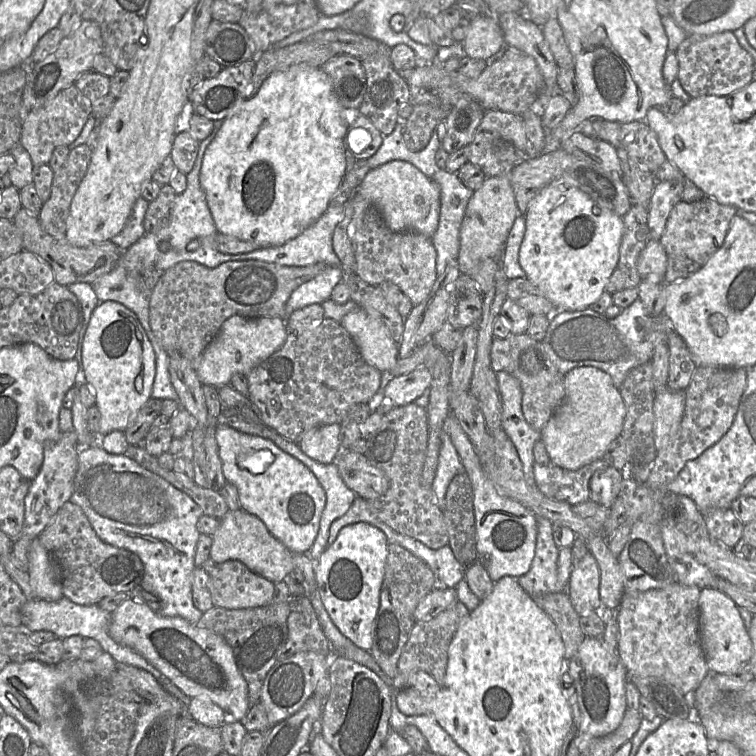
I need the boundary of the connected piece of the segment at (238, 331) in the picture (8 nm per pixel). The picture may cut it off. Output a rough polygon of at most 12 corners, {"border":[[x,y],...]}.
{"border":[[278,317],[228,318],[194,365],[202,385],[230,384],[278,351]]}

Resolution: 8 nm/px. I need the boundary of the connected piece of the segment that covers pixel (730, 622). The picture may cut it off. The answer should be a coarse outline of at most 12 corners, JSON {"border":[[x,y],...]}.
{"border":[[705,587],[700,641],[710,673],[736,671],[752,642],[736,603]]}

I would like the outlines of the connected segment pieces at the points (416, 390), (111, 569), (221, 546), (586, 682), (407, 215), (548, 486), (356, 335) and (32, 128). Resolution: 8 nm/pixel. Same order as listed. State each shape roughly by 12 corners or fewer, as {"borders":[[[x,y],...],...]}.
{"borders":[[[420,365],[409,374],[393,377],[384,397],[394,407],[419,398],[431,380]],[[63,504],[38,539],[63,596],[94,605],[143,580],[139,556]],[[228,510],[212,535],[215,563],[238,560],[273,583],[300,569],[312,561],[290,551],[258,517]],[[601,637],[569,662],[582,753],[618,728],[628,672]],[[408,162],[370,170],[358,193],[393,232],[431,239],[439,187]],[[597,459],[577,470],[534,463],[537,487],[547,497],[576,505],[589,500]],[[356,307],[342,318],[361,356],[380,372],[398,361],[386,326]],[[74,84],[22,123],[33,166],[82,131],[92,102]]]}

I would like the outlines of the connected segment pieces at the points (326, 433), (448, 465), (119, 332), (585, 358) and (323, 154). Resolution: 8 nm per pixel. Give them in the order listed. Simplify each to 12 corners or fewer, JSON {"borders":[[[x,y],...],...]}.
{"borders":[[[340,425],[307,431],[297,442],[309,458],[333,463]],[[440,434],[431,486],[441,511],[451,480],[466,471],[449,435]],[[100,302],[82,365],[101,441],[151,398],[155,354],[137,315]],[[640,298],[615,318],[554,311],[542,349],[566,375],[592,366],[619,390],[675,331]],[[320,67],[223,120],[200,184],[217,233],[280,246],[346,172]]]}

